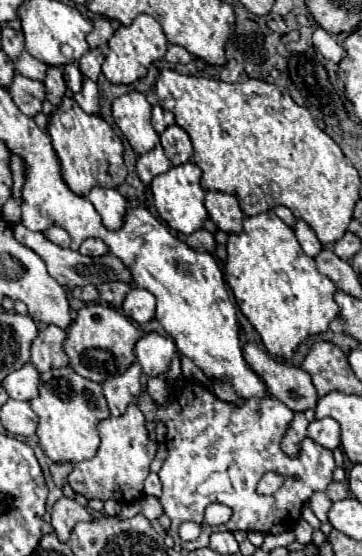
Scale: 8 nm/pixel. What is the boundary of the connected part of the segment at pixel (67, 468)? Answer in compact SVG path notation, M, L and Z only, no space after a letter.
M64 462L64 464L52 464L50 466L50 472L52 472L52 478L54 478L54 484L58 488L62 488L66 482L68 482L68 474L72 472L74 464L72 462Z

